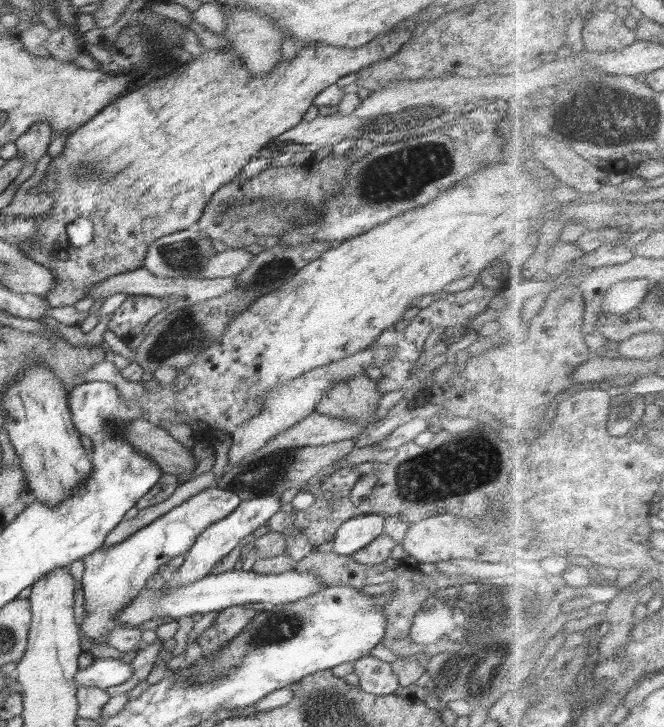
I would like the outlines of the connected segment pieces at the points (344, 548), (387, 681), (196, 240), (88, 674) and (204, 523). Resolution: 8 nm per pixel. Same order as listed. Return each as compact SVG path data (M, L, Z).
M366 514L350 517L343 522L332 540L332 551L340 556L351 556L384 532L384 516Z
M366 655L355 660L354 674L360 680L359 688L377 696L395 695L399 680L391 664L374 656Z
M193 227L155 240L148 247L143 266L152 272L154 276L196 278L196 273L208 263L208 259L214 253L218 252L212 246L211 238L202 233L197 227Z
M94 658L87 668L78 669L73 677L74 685L92 686L100 689L108 689L124 684L130 677L134 668L128 663L112 658Z
M206 488L200 494L182 502L180 506L168 510L164 516L152 521L119 544L100 548L92 555L84 556L84 574L82 574L82 597L86 604L86 619L82 624L84 636L94 643L105 644L107 632L116 626L113 615L129 604L142 590L147 580L158 572L158 568L167 565L169 560L185 555L196 543L198 536L211 524L226 518L241 503L241 498L228 488Z

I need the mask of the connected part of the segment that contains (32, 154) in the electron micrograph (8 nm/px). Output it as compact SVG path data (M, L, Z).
M37 123L14 142L18 150L17 156L22 158L24 166L36 164L44 154L48 153L48 146L56 138L52 136L51 131L47 123Z

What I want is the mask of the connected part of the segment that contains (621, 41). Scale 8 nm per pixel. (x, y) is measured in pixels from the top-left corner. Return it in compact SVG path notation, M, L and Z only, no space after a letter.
M603 8L588 21L584 31L589 51L620 51L638 41L636 30L626 24L623 10L603 12Z

